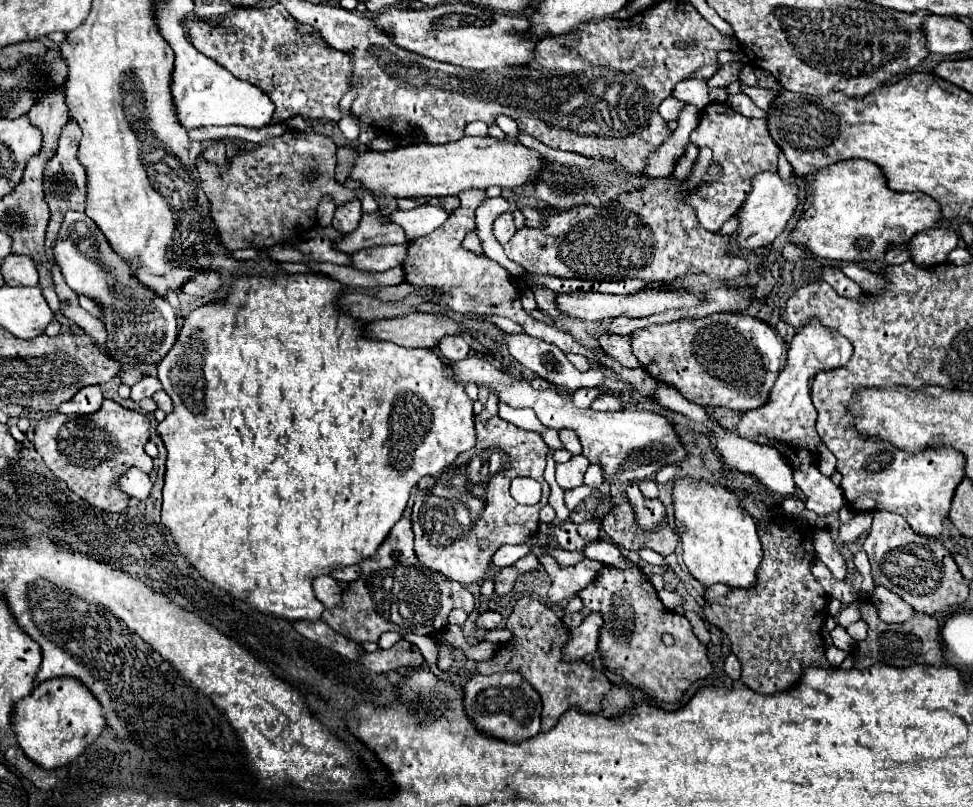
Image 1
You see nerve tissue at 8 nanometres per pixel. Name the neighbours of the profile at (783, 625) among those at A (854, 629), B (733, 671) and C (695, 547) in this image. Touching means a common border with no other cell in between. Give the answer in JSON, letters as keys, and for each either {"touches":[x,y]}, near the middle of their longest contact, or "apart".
{"A":"apart","B":{"touches":[739,663]},"C":{"touches":[755,570]}}

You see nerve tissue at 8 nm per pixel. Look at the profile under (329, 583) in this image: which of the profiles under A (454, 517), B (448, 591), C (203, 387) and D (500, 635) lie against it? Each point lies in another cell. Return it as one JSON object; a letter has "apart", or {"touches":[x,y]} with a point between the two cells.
{"A":"apart","B":{"touches":[339,604]},"C":{"touches":[313,589]},"D":"apart"}

